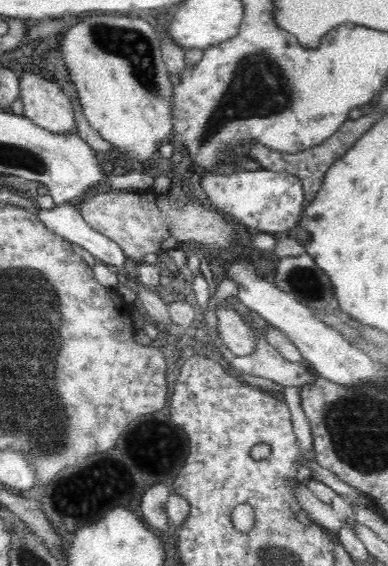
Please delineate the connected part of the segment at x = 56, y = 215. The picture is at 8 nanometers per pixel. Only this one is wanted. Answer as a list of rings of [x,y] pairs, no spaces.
[[[62,204],[52,209],[39,209],[36,217],[50,231],[82,246],[98,261],[120,272],[127,268],[129,262],[124,250],[115,241],[91,228],[80,213],[79,205]]]

